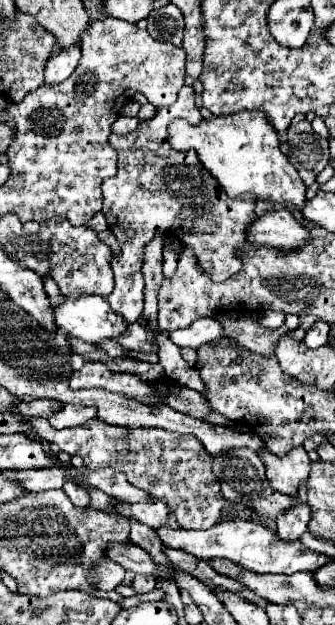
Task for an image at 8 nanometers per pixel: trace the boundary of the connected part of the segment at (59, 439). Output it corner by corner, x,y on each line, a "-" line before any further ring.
31,417
23,423
31,429
29,435
55,443
69,455
83,457
89,467
121,469
131,485
163,499
181,529
209,529
219,521
225,499
221,495
221,485
213,475
213,457
195,435
181,435
153,427
117,427
103,419
91,419
61,431
51,427
46,418

